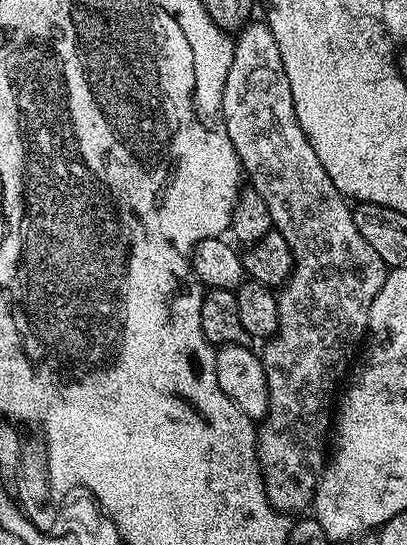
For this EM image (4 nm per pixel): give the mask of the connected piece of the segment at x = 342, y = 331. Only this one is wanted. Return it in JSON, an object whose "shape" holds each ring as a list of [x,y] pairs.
{"shape":[[[249,21],[235,35],[220,111],[226,124],[228,141],[234,144],[243,173],[252,177],[249,178],[250,185],[258,192],[258,196],[262,196],[262,200],[266,200],[273,227],[286,240],[286,244],[290,244],[294,259],[292,275],[276,294],[278,328],[263,343],[268,411],[256,431],[256,459],[272,509],[296,516],[304,512],[299,510],[307,506],[309,509],[313,505],[320,475],[324,473],[326,465],[324,437],[330,434],[328,405],[331,402],[333,405],[337,393],[336,378],[343,376],[356,345],[365,341],[370,304],[374,304],[374,296],[378,296],[390,268],[382,256],[378,256],[378,252],[366,244],[354,224],[349,203],[338,192],[338,188],[334,188],[334,180],[326,176],[326,168],[318,164],[318,156],[314,156],[314,148],[310,148],[310,140],[306,140],[298,124],[290,80],[286,80],[286,68],[282,64],[282,52],[278,52],[274,32],[268,27],[267,21],[256,21]]]}

